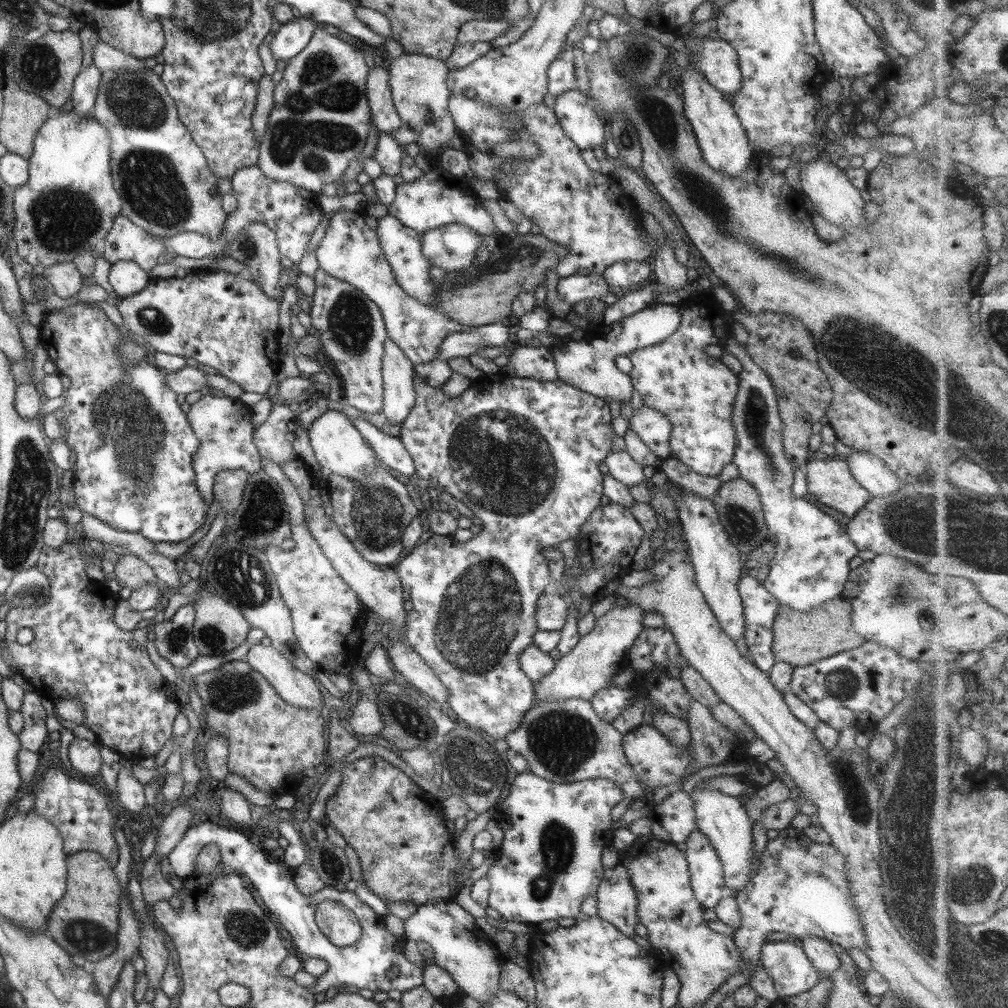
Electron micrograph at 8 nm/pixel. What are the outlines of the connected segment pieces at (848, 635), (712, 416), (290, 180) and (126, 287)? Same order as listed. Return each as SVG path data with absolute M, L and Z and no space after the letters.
M841 597L803 613L778 605L772 625L771 653L774 663L785 662L792 667L808 666L809 663L828 658L840 651L861 646L866 640L853 631L851 612L851 605Z
M684 299L678 303L676 306L680 321L678 322L678 327L669 338L665 338L663 342L659 342L659 344L648 346L642 349L637 349L632 351L631 353L627 353L626 356L631 361L631 369L628 372L630 376L632 388L637 392L639 396L641 396L642 406L646 406L651 410L656 410L659 414L662 414L671 425L671 430L669 433L669 438L667 441L670 456L676 458L684 464L691 472L695 472L700 474L701 476L708 477L716 477L719 474L719 471L725 466L725 464L729 464L732 461L733 449L735 448L735 433L731 424L731 405L735 394L737 394L738 378L734 372L731 372L721 361L717 358L711 358L707 356L702 351L703 346L707 346L708 344L717 344L722 345L724 341L726 341L730 336L732 336L730 331L730 324L728 322L724 323L722 320L715 316L715 312L712 311L710 307L710 303L708 301L697 303L692 302L690 299Z
M315 24L307 44L286 61L282 77L273 89L273 107L265 134L259 143L257 169L270 180L318 193L325 184L335 183L349 162L361 152L369 132L370 108L366 97L367 64L364 53Z
M118 261L110 265L108 283L112 286L117 298L131 296L150 281L148 271L143 270L135 262Z

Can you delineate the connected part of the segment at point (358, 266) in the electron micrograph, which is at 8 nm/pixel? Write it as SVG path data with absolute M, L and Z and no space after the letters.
M365 206L359 210L339 210L329 219L315 252L318 268L360 290L381 313L386 335L413 365L437 358L442 340L449 334L465 332L468 326L449 320L440 310L407 296L395 282L391 267L381 253L376 232L364 223Z

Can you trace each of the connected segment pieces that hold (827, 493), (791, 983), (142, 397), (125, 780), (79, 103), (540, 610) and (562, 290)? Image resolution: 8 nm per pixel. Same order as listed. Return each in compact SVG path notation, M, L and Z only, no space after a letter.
M843 457L830 460L809 458L805 466L807 493L849 518L858 514L871 497L853 478Z
M795 937L765 941L760 948L759 965L771 978L779 998L805 992L819 980L819 973Z
M75 303L73 306L53 309L44 314L43 320L39 325L38 340L40 344L47 350L47 356L54 364L56 370L61 376L69 378L70 386L65 390L63 396L64 405L59 408L63 410L65 422L68 430L64 436L67 446L75 451L75 471L73 473L71 491L74 494L76 505L79 510L104 522L107 526L118 531L134 532L147 538L152 543L155 542L182 542L187 540L204 522L206 510L208 506L202 497L202 494L197 490L197 485L194 483L194 472L192 469L191 456L195 454L200 442L195 436L193 430L189 426L186 419L186 414L179 409L176 395L167 389L163 382L163 372L157 369L148 358L144 358L133 365L131 369L124 373L121 370L122 360L117 355L115 345L126 339L117 332L114 324L105 317L100 309L87 307L87 303Z
M122 757L119 763L123 766L116 777L115 794L121 806L131 812L139 813L145 810L144 792L140 784L130 772L130 763L128 759Z
M95 66L82 67L74 78L71 91L71 112L77 116L91 114L102 72Z
M550 592L539 596L534 618L537 631L561 631L567 619L567 601Z
M601 274L577 275L560 278L556 291L561 298L572 306L573 303L587 300L599 299L608 292L608 284L603 280Z

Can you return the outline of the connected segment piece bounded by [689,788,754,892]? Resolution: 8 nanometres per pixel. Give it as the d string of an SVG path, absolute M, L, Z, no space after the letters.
M694 788L689 795L694 808L694 821L711 843L722 866L722 877L726 891L740 891L748 884L754 855L752 822L736 798L719 793L717 789Z

